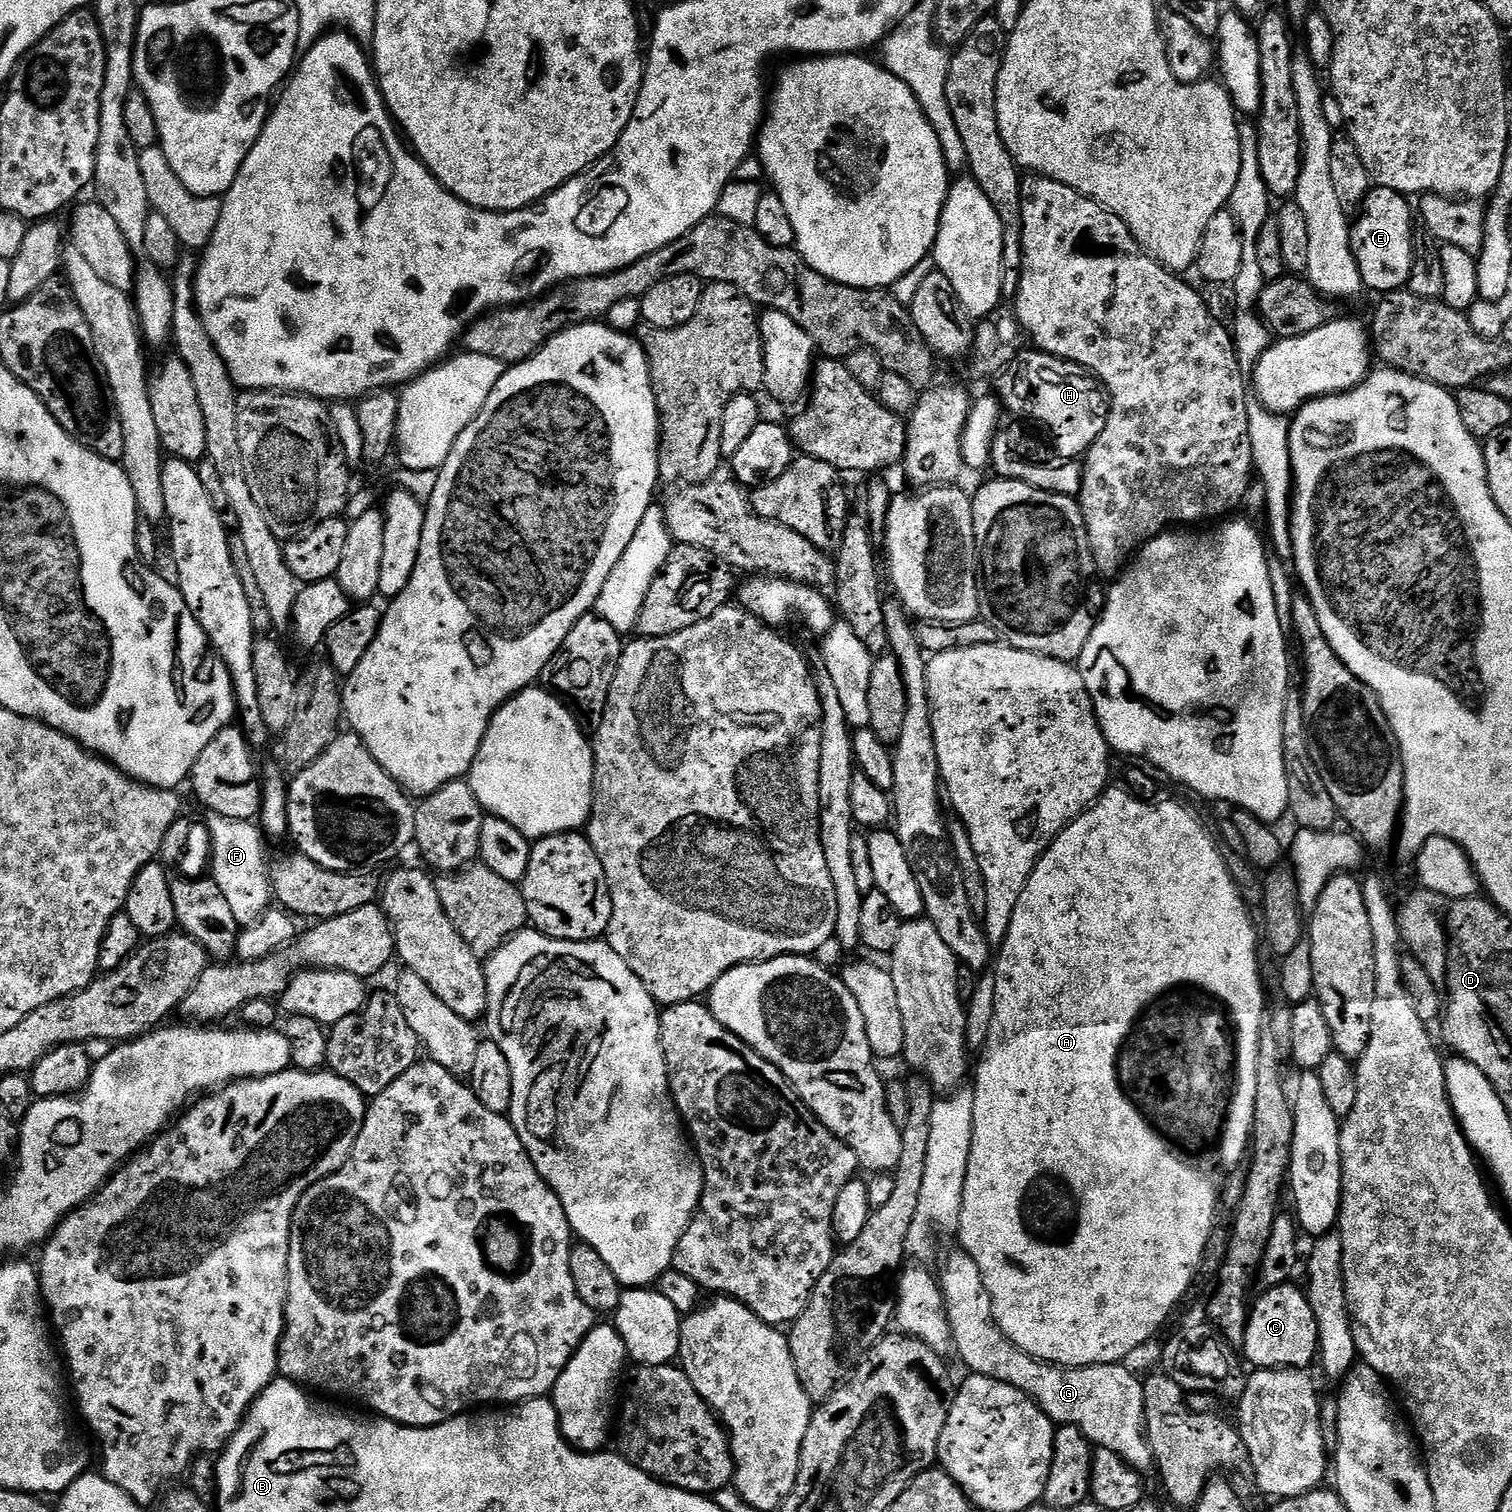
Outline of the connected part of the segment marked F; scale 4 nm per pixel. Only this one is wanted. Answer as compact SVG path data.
M213 815L207 817L206 823L212 836L211 879L216 881L218 890L222 890L241 926L257 924L274 904L270 864L267 859L264 861L265 837L261 829L251 820L231 820Z

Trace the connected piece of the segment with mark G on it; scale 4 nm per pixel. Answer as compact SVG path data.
M955 1251L945 1258L941 1273L938 1274L938 1283L940 1292L944 1295L944 1309L952 1330L954 1352L955 1355L960 1355L961 1362L969 1368L967 1371L977 1376L994 1378L998 1382L1006 1382L1022 1390L1022 1394L1029 1396L1052 1419L1053 1424L1078 1426L1078 1430L1082 1430L1082 1434L1086 1434L1088 1441L1096 1448L1114 1450L1114 1454L1118 1454L1118 1458L1125 1460L1135 1472L1151 1473L1154 1461L1148 1440L1144 1436L1144 1386L1141 1377L1136 1377L1124 1362L1085 1368L1062 1368L1035 1360L1030 1354L1018 1350L1018 1346L1014 1346L1014 1342L1010 1342L996 1325L996 1319L992 1316L990 1290L986 1290L986 1282L982 1282L978 1262L974 1262L968 1252Z

